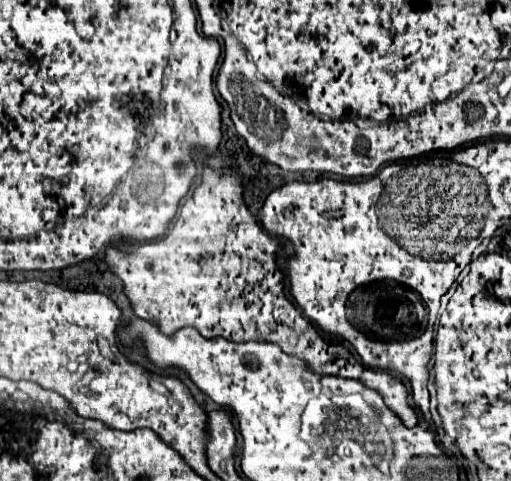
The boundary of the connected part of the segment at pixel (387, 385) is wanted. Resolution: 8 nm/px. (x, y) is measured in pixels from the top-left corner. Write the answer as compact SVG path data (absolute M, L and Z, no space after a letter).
M205 169L200 182L189 192L191 194L188 196L191 199L187 199L179 213L175 213L175 217L169 223L169 229L163 235L131 251L121 251L115 247L107 249L107 263L111 271L115 271L123 279L125 293L131 299L137 317L157 323L161 333L165 335L173 335L175 331L183 327L195 327L207 339L225 337L235 343L245 343L247 339L261 341L261 343L277 343L281 351L285 351L287 355L305 361L313 373L359 379L365 387L381 393L385 405L405 423L405 427L415 427L417 413L415 409L409 407L407 389L399 379L381 371L373 371L373 369L367 371L363 365L359 365L353 359L353 355L343 345L323 337L315 329L315 325L299 313L299 309L293 309L293 303L283 293L283 273L275 265L275 251L279 249L279 243L275 239L269 239L263 227L255 221L255 217L243 205L241 176L234 170L226 171L225 174L225 172Z

